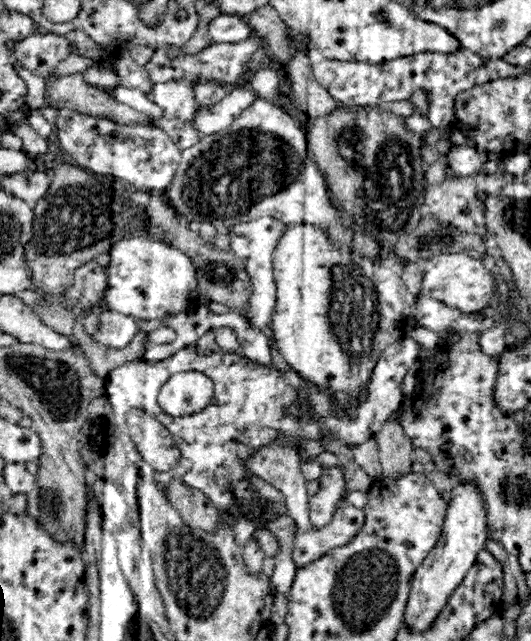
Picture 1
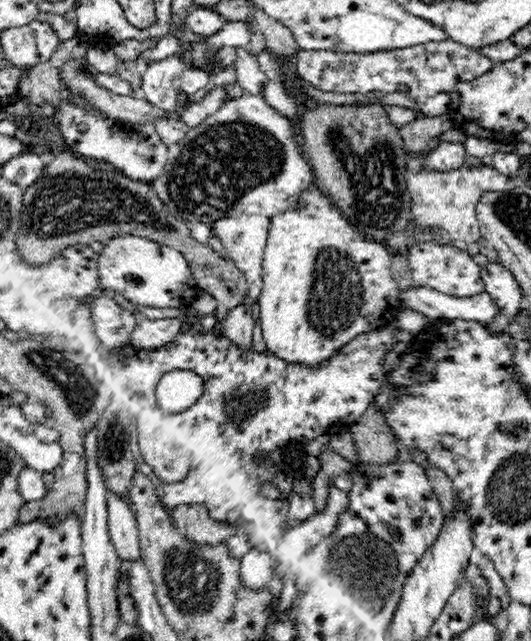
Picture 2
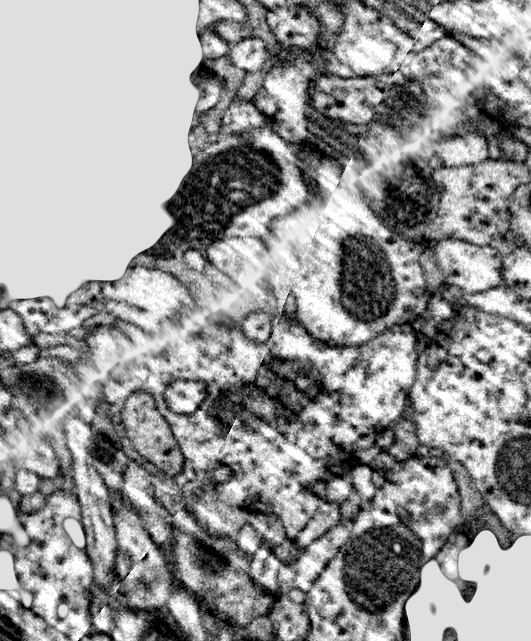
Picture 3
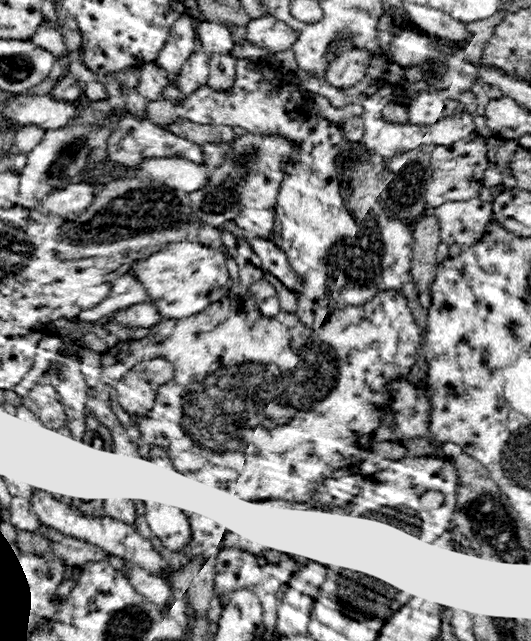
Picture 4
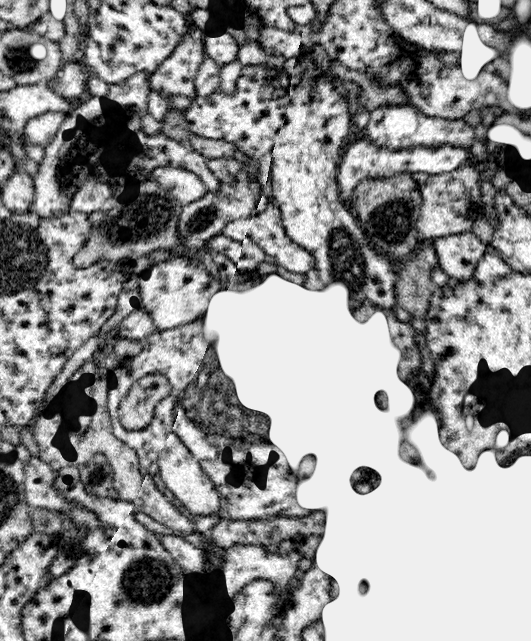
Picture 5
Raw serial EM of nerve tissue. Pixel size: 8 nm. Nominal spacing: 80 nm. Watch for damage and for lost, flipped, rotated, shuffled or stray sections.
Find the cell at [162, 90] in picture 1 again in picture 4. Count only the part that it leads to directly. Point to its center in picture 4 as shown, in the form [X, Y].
[195, 72]

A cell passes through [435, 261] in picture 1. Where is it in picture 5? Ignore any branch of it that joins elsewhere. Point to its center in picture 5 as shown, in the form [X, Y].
[458, 254]

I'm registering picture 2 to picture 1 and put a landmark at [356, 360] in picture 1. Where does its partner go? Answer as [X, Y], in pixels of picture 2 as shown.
[329, 349]

